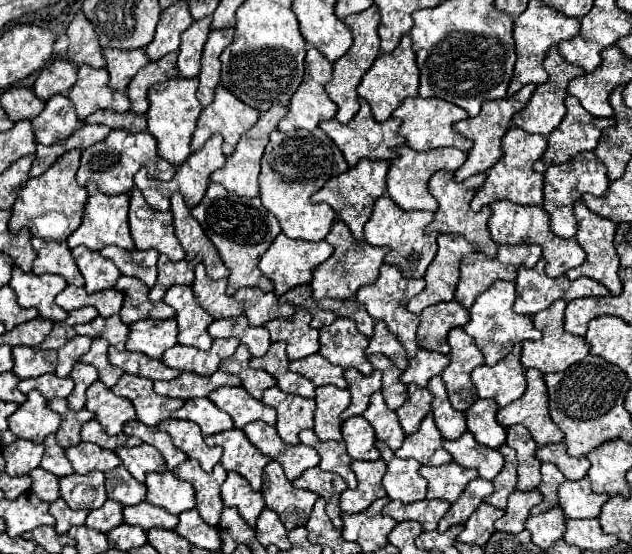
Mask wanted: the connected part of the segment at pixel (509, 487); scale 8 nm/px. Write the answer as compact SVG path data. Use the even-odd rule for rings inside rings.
M502 445L500 447L500 453L504 455L506 463L504 463L504 469L494 477L494 493L488 495L484 499L484 503L492 505L492 507L498 507L498 509L506 509L508 507L508 495L516 489L516 453L512 447L508 445Z

